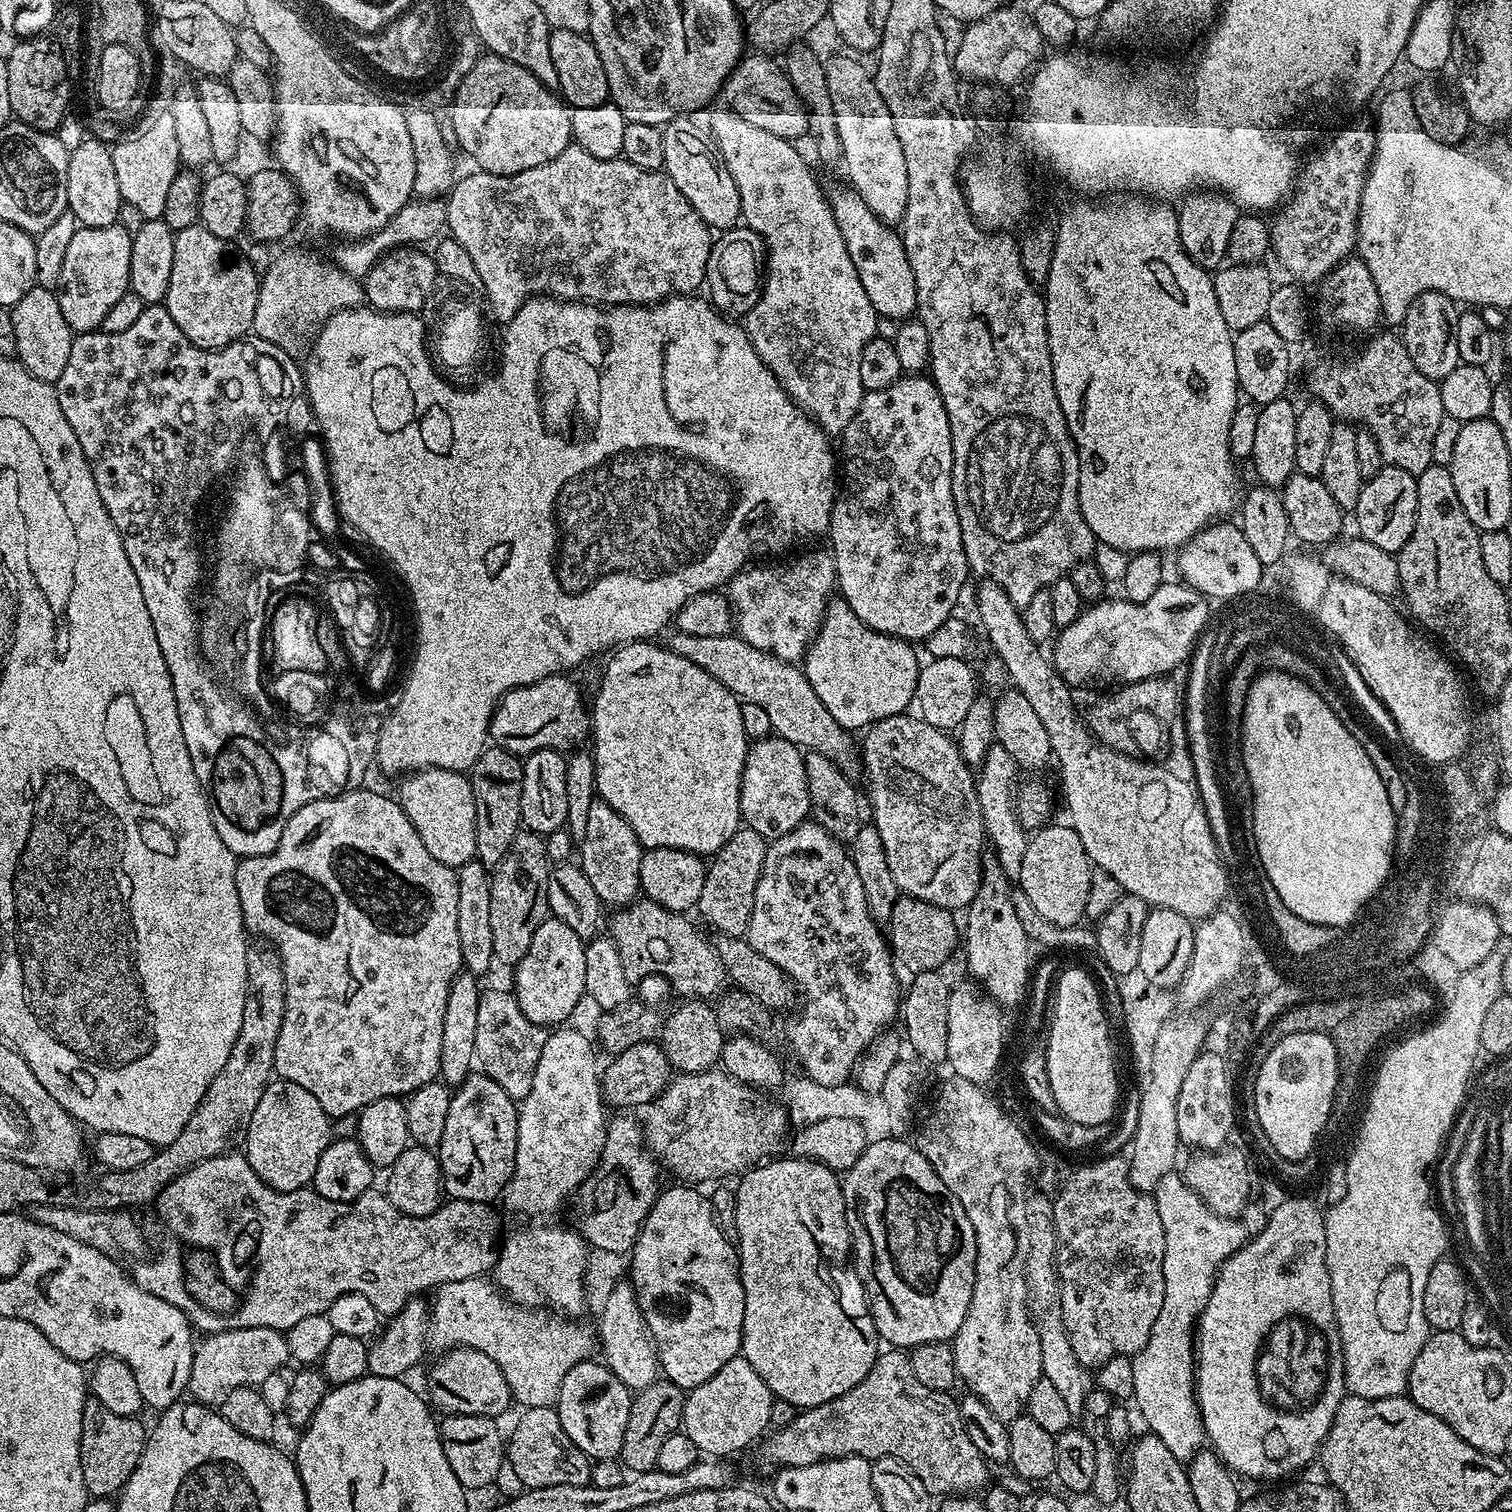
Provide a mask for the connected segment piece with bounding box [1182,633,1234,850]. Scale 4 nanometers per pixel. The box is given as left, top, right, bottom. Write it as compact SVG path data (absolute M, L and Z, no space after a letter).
M1203 633L1195 644L1192 655L1186 664L1188 681L1182 684L1182 732L1188 735L1188 756L1192 759L1194 787L1200 793L1200 801L1206 810L1206 818L1210 822L1212 839L1217 849L1224 847L1232 840L1233 826L1224 823L1223 805L1219 798L1219 789L1216 789L1215 777L1212 777L1211 756L1208 755L1207 732L1204 730L1204 676L1208 676L1208 652L1212 652L1212 636Z

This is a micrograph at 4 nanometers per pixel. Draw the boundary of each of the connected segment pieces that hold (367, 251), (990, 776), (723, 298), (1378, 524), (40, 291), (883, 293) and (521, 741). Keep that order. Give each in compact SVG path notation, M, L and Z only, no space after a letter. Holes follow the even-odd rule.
M416 198L409 201L408 204L387 223L386 227L372 232L371 235L365 237L363 240L348 238L339 241L337 243L339 245L333 248L332 255L330 256L333 262L341 268L343 272L360 280L373 268L380 257L388 251L398 247L422 246L424 242L428 242L434 237L434 239L437 239L439 237L438 232L440 230L442 232L446 225L447 205L441 199Z
M993 750L988 753L988 758L979 769L976 780L976 793L978 802L982 806L987 843L1004 868L1005 874L1010 878L1019 877L1022 870L1022 858L1026 854L1026 846L1030 839L1029 833L1020 827L1020 819L1016 816L1014 803L1016 775L1018 775L1018 769L1014 758L1010 758L1010 754L1006 754L1003 750ZM1012 783L1014 783L1013 788Z
M737 226L713 239L712 253L706 262L707 295L716 311L729 318L743 318L758 302L766 275L766 249L764 239L747 226Z
M1386 466L1374 474L1374 478L1364 481L1364 489L1358 494L1354 509L1359 535L1374 542L1381 550L1397 553L1410 538L1418 510L1418 486L1416 476L1401 468Z
M34 286L18 303L11 307L14 318L14 338L18 342L15 359L19 360L23 368L34 378L42 382L55 385L58 378L62 378L62 369L70 358L70 346L74 339L72 328L62 315L60 297L51 288Z
M851 186L829 187L826 195L838 230L842 230L850 260L854 262L854 270L858 270L858 278L862 278L866 298L870 298L870 306L874 306L877 317L884 319L885 316L895 322L909 319L916 312L916 287L910 258L906 258L903 235L893 225L881 221Z
M567 675L547 676L530 686L512 688L496 705L488 727L491 743L521 758L538 750L565 754L579 749L590 736L590 708L584 696Z

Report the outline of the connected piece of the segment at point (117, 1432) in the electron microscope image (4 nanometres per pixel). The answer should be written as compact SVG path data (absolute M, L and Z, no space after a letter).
M94 1398L85 1399L82 1410L82 1442L80 1457L82 1458L82 1478L86 1482L86 1490L92 1498L112 1498L124 1488L124 1483L138 1466L140 1455L144 1453L146 1428L134 1416L123 1416L106 1410L102 1402Z

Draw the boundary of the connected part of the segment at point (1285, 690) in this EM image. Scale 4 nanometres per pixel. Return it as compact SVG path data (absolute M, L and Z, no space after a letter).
M1264 670L1246 694L1244 752L1248 752L1247 773L1253 787L1250 829L1256 843L1254 856L1261 862L1267 887L1278 890L1278 898L1286 902L1287 909L1306 922L1327 928L1351 925L1360 907L1385 887L1398 844L1390 832L1386 786L1362 750L1362 742L1346 730L1342 718L1305 680Z

